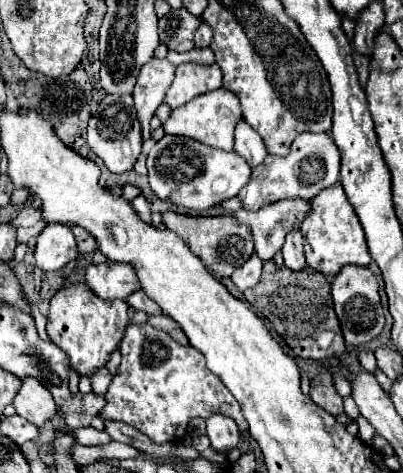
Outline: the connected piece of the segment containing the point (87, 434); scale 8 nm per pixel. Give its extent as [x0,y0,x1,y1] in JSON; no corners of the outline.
[71,426,111,446]

